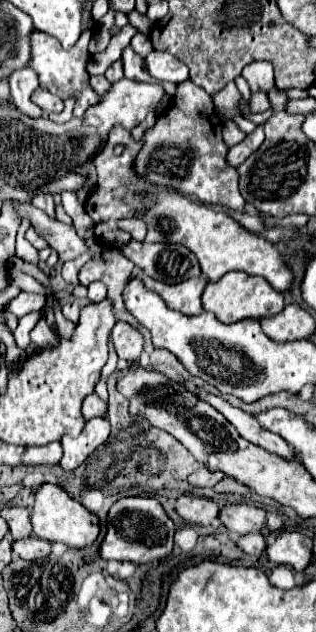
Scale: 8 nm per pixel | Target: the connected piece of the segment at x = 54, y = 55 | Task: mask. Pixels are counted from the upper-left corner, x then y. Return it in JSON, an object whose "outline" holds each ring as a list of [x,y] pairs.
{"outline":[[[95,29],[83,31],[79,43],[73,49],[69,49],[69,51],[65,51],[55,37],[49,37],[49,35],[41,33],[41,31],[33,31],[31,33],[31,47],[33,47],[31,69],[37,71],[43,89],[51,91],[53,95],[59,95],[61,99],[69,99],[69,97],[77,99],[77,117],[83,117],[85,111],[87,111],[87,107],[91,107],[91,105],[95,105],[95,103],[101,101],[101,97],[91,89],[91,85],[89,85],[89,73],[85,69],[87,59],[89,59],[87,45],[89,45],[91,33],[95,33]]]}

